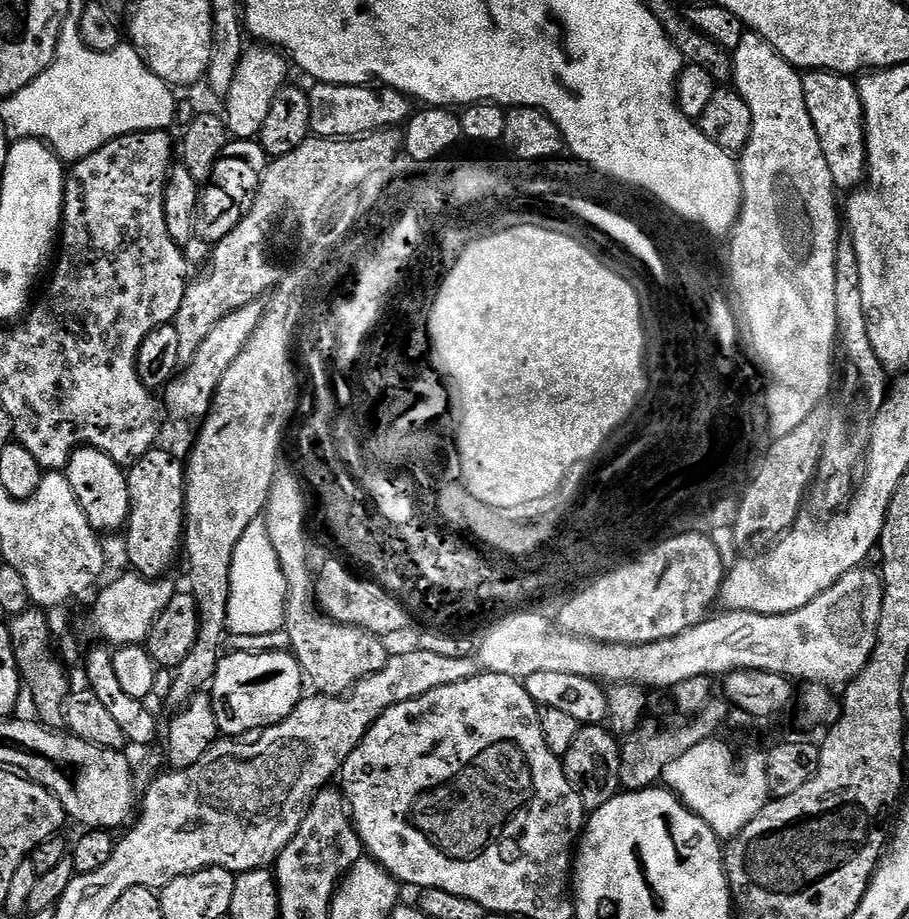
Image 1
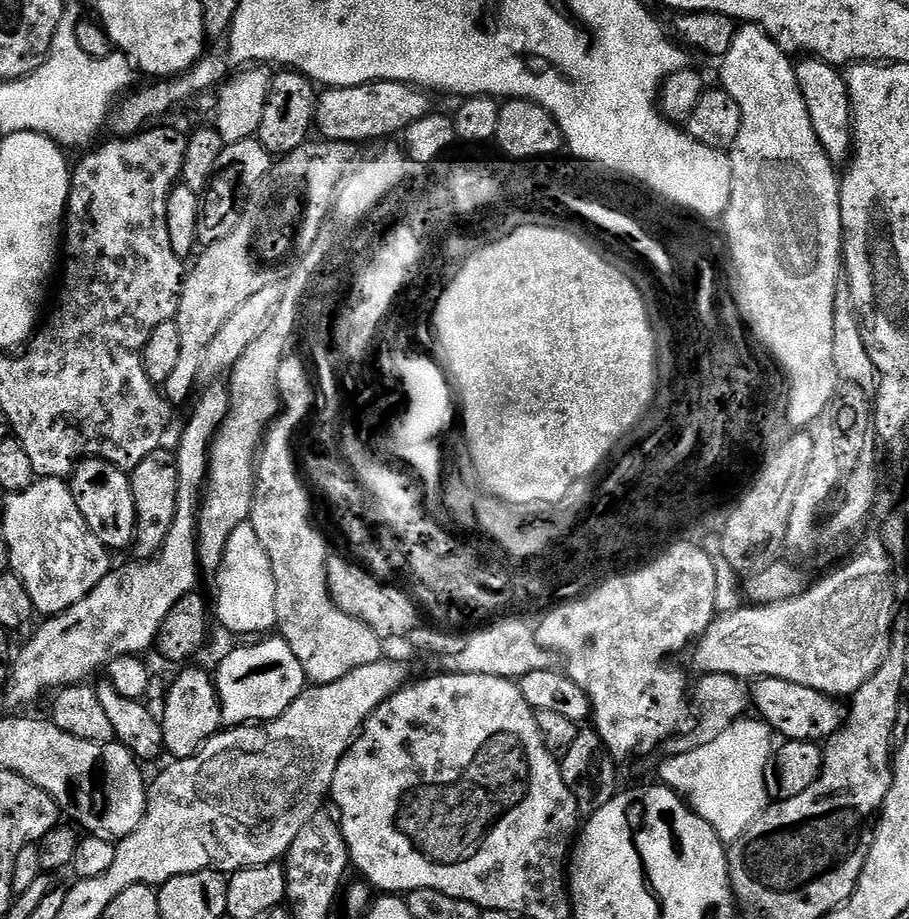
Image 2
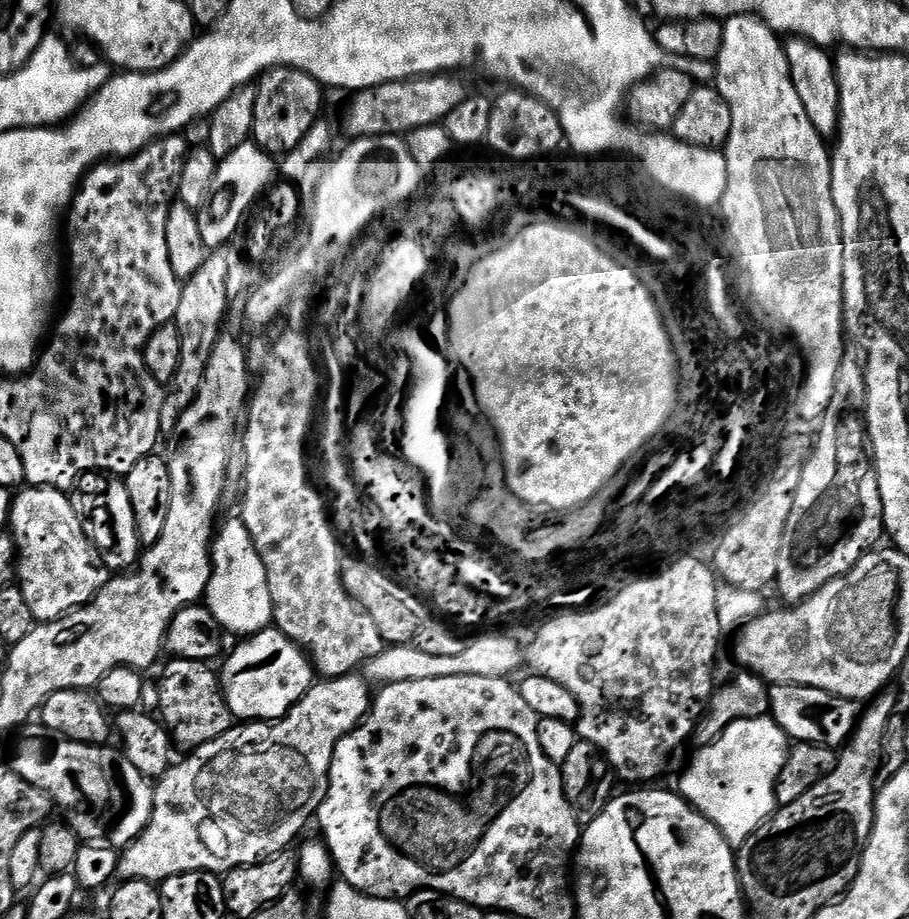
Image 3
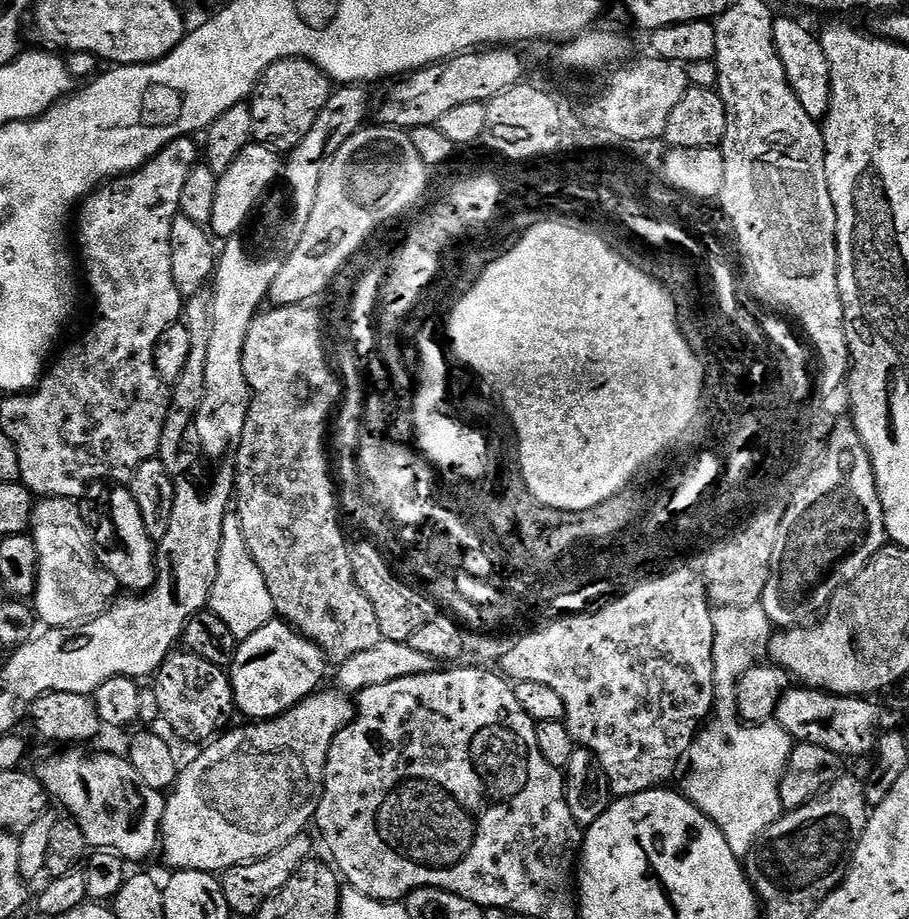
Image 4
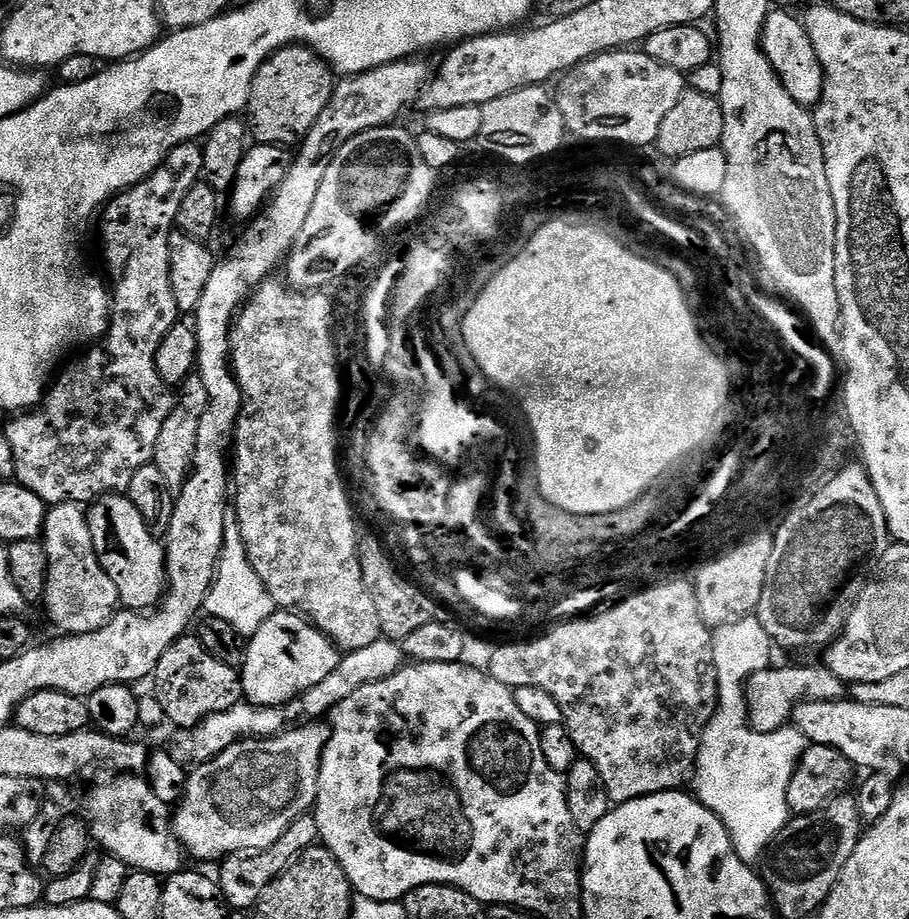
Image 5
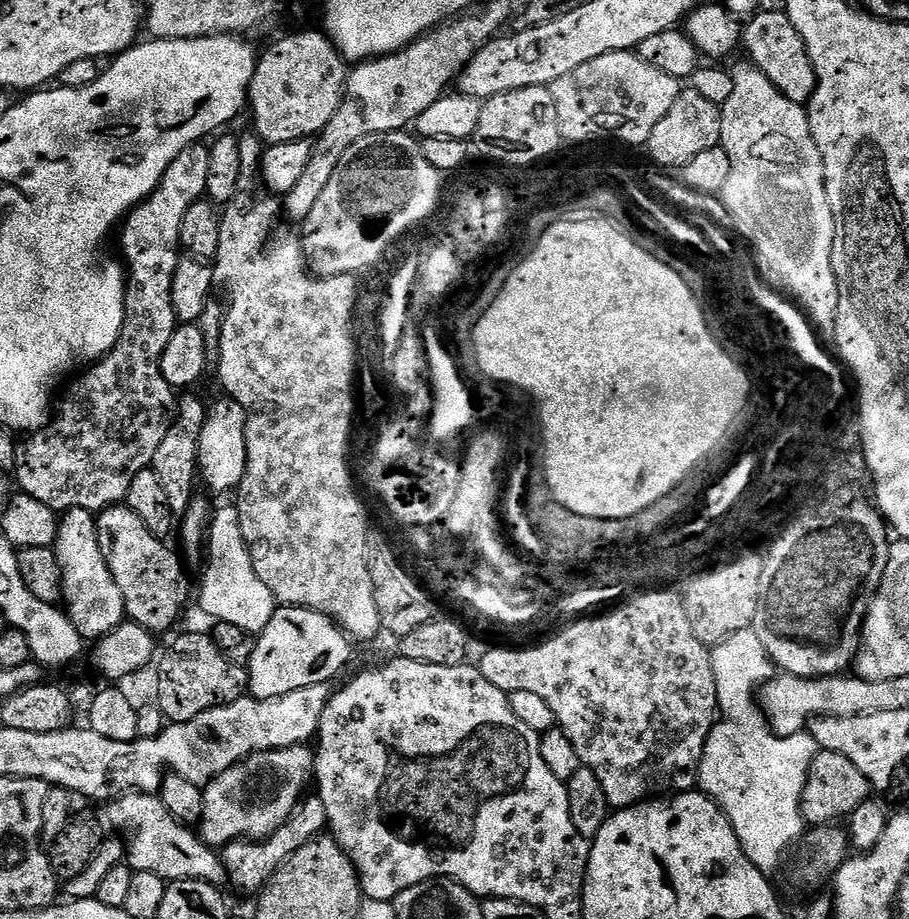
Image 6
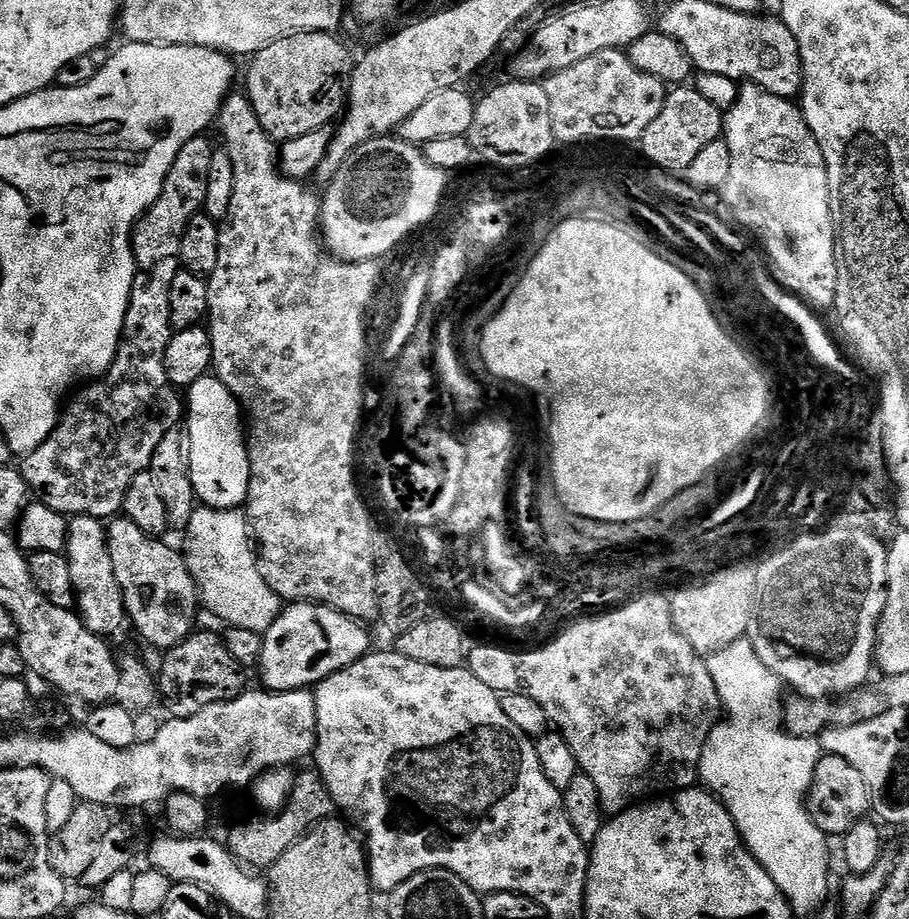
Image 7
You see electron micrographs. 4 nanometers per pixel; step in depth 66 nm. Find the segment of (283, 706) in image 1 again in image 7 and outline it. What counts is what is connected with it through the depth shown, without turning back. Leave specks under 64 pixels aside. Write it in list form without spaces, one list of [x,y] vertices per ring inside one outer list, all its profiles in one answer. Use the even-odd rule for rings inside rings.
[[[289,603],[281,611],[280,617],[269,626],[267,632],[263,633],[262,658],[258,665],[258,673],[260,672],[261,678],[264,679],[263,687],[269,692],[292,692],[296,688],[311,689],[313,686],[321,684],[330,674],[334,674],[368,655],[373,644],[364,628],[367,627],[361,621],[353,620],[352,617],[328,608],[324,604]]]

